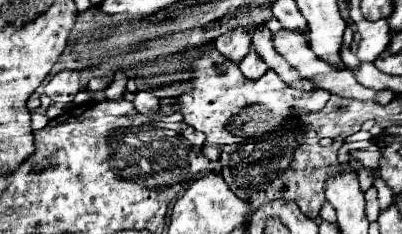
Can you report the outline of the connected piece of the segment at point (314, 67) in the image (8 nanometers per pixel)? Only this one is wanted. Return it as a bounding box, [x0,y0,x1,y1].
[271,28,377,100]

